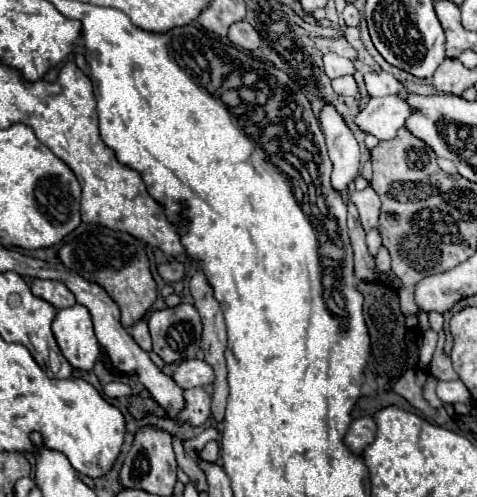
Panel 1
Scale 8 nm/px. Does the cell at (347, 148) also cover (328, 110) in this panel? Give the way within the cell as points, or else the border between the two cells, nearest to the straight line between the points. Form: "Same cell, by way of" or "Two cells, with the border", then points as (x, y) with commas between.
Same cell, by way of (346, 138)

